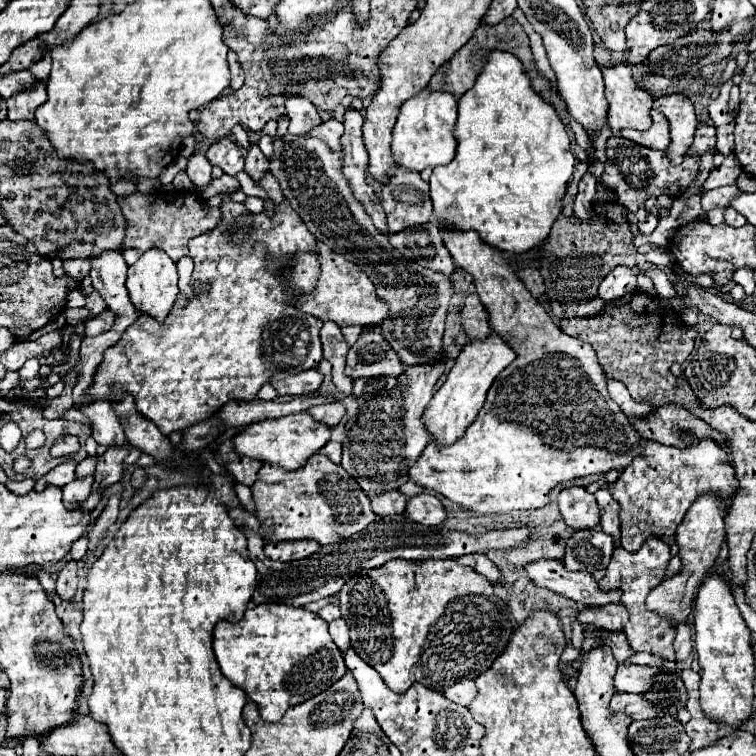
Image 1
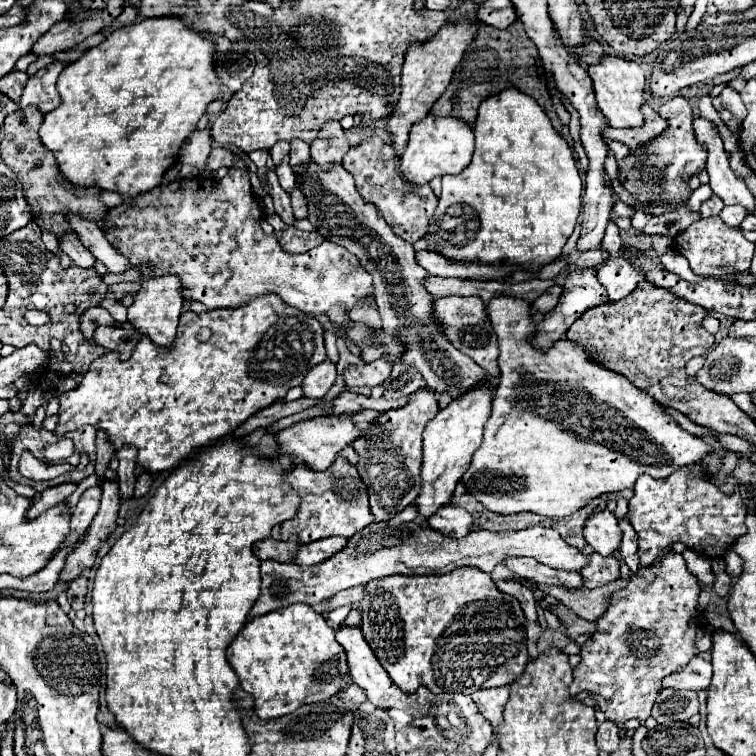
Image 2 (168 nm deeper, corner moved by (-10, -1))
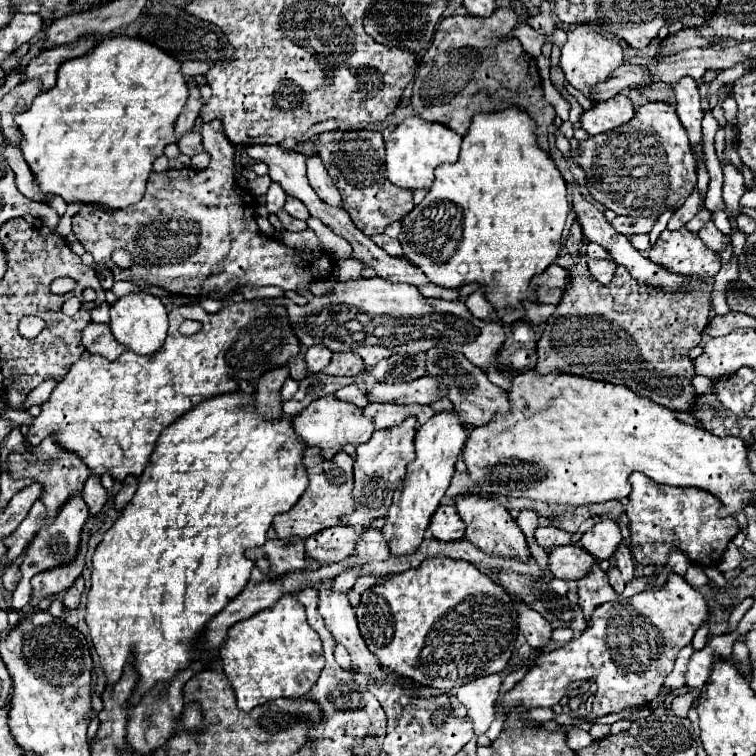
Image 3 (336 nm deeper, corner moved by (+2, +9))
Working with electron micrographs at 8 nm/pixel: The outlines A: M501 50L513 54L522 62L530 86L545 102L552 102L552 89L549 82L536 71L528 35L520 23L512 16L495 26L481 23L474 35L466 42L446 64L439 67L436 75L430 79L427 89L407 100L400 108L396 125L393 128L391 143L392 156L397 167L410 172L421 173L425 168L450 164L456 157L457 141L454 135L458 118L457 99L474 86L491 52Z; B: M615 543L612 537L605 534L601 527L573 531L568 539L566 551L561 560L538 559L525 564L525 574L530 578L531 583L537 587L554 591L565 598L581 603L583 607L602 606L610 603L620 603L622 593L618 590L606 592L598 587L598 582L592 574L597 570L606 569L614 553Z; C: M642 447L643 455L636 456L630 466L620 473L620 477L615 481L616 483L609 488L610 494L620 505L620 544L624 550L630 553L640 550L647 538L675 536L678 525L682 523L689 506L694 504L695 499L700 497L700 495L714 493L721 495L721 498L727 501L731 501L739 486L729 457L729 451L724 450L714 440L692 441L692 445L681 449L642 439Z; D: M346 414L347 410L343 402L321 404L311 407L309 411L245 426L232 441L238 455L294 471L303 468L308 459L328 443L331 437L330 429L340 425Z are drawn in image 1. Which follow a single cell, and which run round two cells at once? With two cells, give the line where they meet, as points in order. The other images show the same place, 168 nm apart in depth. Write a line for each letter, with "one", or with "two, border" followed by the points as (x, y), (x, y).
A: two, border (427, 89), (451, 93), (456, 99)
B: two, border (563, 561), (562, 563), (571, 571), (581, 570), (591, 575)
C: one
D: two, border (308, 413), (323, 421), (330, 428)

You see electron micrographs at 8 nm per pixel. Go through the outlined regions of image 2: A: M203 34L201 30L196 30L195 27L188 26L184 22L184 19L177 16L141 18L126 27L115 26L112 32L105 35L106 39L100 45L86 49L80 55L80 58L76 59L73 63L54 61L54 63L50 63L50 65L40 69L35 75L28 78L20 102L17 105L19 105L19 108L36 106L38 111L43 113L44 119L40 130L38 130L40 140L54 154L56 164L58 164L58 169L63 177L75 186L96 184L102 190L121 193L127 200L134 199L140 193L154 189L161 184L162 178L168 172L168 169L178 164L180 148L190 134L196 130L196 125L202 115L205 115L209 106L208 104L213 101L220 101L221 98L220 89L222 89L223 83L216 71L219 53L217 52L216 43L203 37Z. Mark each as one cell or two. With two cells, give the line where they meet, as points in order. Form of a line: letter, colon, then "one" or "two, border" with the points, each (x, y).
A: two, border (68, 63), (60, 71), (56, 79), (56, 89), (60, 101), (43, 114)

